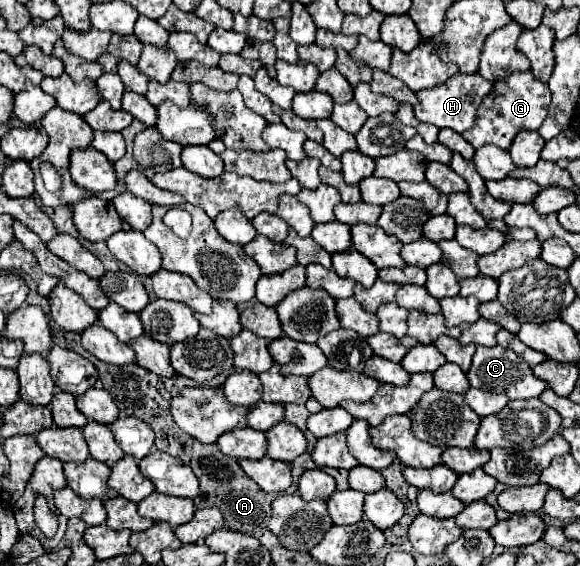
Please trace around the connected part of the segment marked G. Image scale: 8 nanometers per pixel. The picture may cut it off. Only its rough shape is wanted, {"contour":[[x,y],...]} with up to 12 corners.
{"contour":[[530,71],[494,83],[462,137],[508,149],[540,129],[548,85]]}

